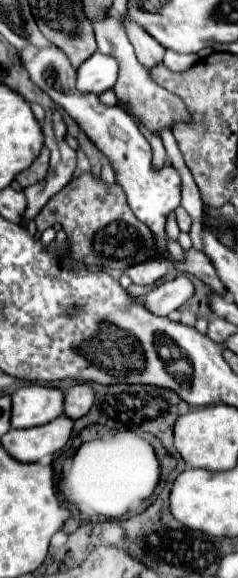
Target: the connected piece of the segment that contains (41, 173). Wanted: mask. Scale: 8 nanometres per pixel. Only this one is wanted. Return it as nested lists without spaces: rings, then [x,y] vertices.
[[[44,147],[42,153],[40,153],[40,157],[32,163],[32,167],[26,169],[24,173],[20,173],[20,175],[16,177],[16,181],[18,181],[20,185],[34,185],[34,183],[44,181],[46,171],[48,171],[48,159],[50,159],[50,151]]]

